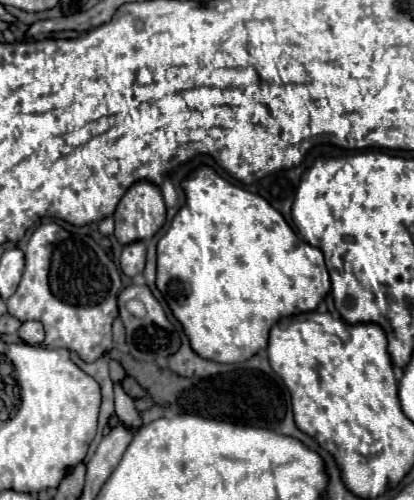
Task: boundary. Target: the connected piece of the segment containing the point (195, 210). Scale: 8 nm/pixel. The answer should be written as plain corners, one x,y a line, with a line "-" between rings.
199,166
183,182
185,204
157,242
157,288
183,324
191,348
209,360
235,364
265,348
269,328
281,316
309,312
331,288
323,252
297,238
283,216
259,194
251,194
221,178
213,168

